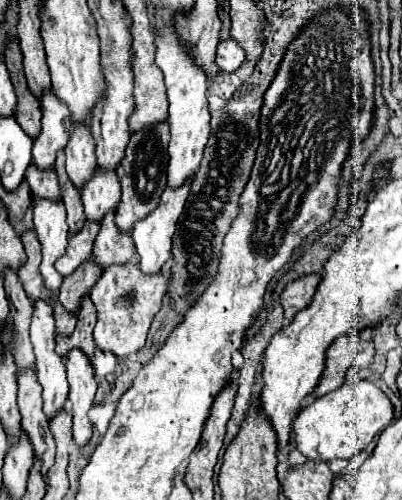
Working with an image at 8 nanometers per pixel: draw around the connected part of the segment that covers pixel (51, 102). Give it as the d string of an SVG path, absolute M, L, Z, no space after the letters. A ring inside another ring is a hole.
M49 86L41 96L41 112L43 128L33 140L33 162L41 170L45 170L55 164L57 150L67 146L71 130L71 112L59 102L59 98L55 98L53 86Z

